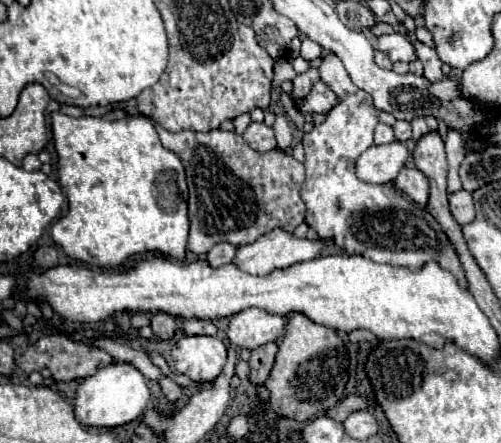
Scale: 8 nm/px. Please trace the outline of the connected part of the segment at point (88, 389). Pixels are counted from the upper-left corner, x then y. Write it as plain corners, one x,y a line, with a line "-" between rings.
111,363
83,379
73,397
75,419
85,427
119,427
143,415
149,401
145,377
129,363

